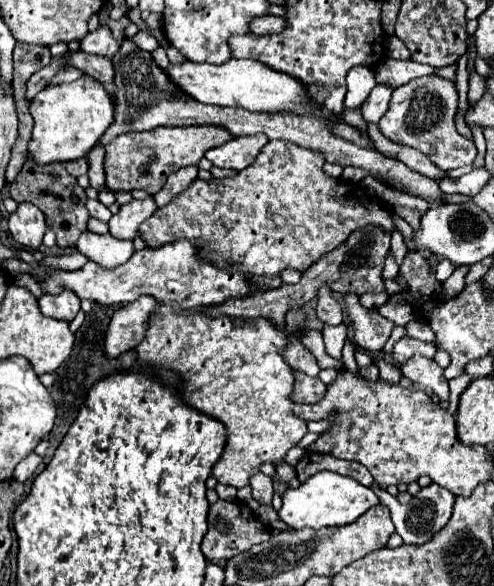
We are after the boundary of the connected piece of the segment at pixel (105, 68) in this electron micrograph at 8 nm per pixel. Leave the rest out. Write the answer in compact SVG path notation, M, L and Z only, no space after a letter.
M73 52L69 56L67 66L75 66L75 68L83 68L83 72L87 72L91 78L101 80L103 88L107 88L107 92L111 92L111 98L117 100L117 86L113 82L113 64L111 60L103 58L103 56L93 56L93 54L85 54L85 52Z

